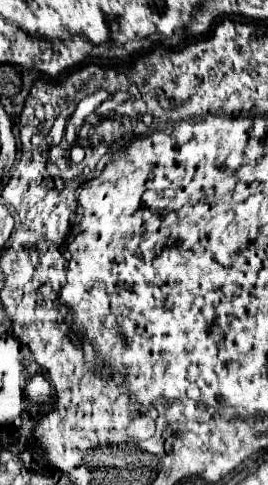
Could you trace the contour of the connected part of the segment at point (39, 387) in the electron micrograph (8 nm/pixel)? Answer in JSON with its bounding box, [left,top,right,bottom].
[25,374,51,404]

